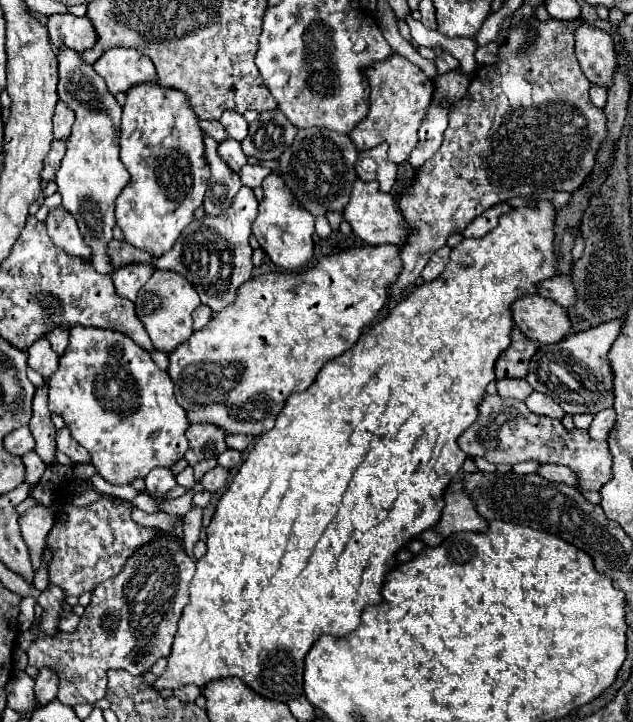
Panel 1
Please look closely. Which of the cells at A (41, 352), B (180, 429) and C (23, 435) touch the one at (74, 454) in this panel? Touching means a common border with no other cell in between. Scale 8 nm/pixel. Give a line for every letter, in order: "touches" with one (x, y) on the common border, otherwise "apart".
A: apart
B: touches (78, 442)
C: apart

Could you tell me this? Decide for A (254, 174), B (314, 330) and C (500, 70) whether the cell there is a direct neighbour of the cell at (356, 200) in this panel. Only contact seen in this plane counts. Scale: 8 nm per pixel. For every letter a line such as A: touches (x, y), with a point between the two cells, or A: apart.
A: apart
B: touches (382, 244)
C: touches (405, 222)

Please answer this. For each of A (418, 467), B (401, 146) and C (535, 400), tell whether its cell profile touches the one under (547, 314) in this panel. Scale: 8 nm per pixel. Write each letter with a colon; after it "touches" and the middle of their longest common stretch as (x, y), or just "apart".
A: touches (515, 301)
B: apart
C: apart

